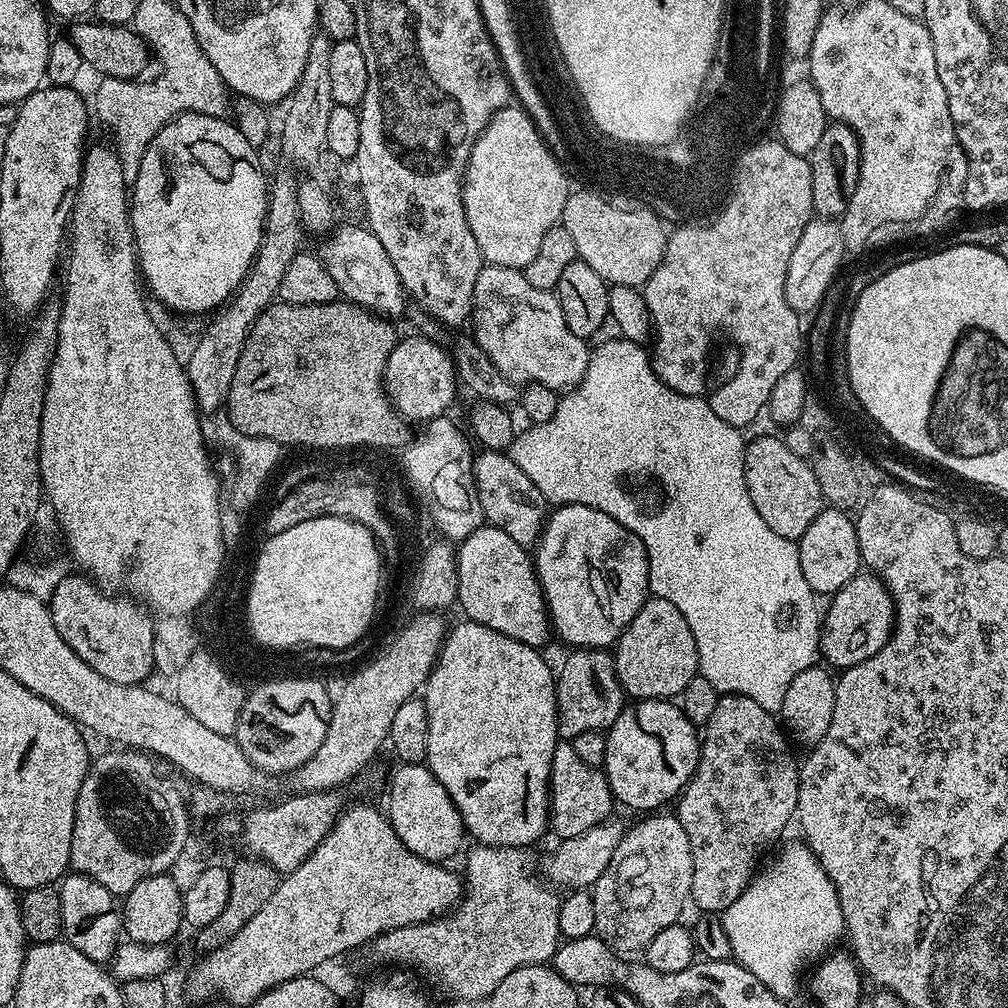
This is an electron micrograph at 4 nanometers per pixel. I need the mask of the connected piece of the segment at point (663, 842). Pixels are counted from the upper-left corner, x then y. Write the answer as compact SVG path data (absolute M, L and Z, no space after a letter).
M648 814L636 825L629 827L624 833L622 842L618 842L618 846L614 850L614 858L610 858L610 866L606 866L606 870L602 870L602 878L598 878L598 882L593 884L590 891L594 898L594 926L596 927L595 935L608 943L609 948L617 954L640 954L644 949L650 946L650 942L654 942L654 938L658 934L662 934L662 930L666 930L666 926L677 923L681 919L680 911L684 908L684 903L689 903L692 895L692 879L694 878L694 858L690 854L690 838L686 838L686 830L682 826L682 822L675 814L668 816L660 816L664 814Z

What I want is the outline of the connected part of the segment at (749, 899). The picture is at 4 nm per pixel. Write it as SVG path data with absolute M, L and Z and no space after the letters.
M803 842L790 845L762 876L757 875L748 889L736 901L730 902L730 906L722 913L722 919L730 940L731 959L750 970L750 974L754 974L754 978L758 978L758 982L770 990L770 994L786 1001L791 1001L796 992L800 967L807 960L816 962L829 955L845 935L842 906L838 902L834 882L830 882L818 858Z

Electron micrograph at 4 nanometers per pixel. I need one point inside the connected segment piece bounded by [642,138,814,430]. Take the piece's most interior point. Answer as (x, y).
(724, 332)

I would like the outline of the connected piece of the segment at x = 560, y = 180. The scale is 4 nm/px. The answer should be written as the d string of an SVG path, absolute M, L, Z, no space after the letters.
M509 106L497 110L474 142L468 169L464 172L466 222L470 222L474 242L478 242L478 250L488 264L523 270L530 262L534 262L546 230L561 223L570 191L564 175L566 169L558 161L557 153L540 137L539 130L523 108Z

